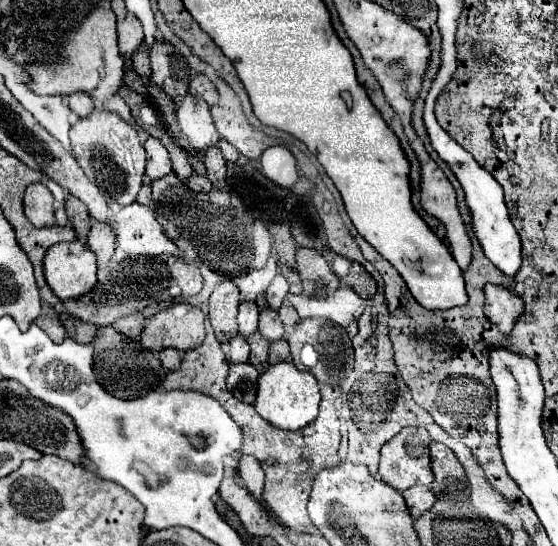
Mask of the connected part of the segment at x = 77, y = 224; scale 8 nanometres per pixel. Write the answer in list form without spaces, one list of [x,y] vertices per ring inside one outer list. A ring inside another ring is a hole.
[[[67,197],[65,199],[65,209],[67,209],[67,215],[69,215],[69,221],[77,233],[77,239],[81,243],[87,241],[87,233],[89,233],[89,227],[91,227],[91,217],[87,215],[87,209],[83,207],[81,201],[73,199],[73,197]]]

